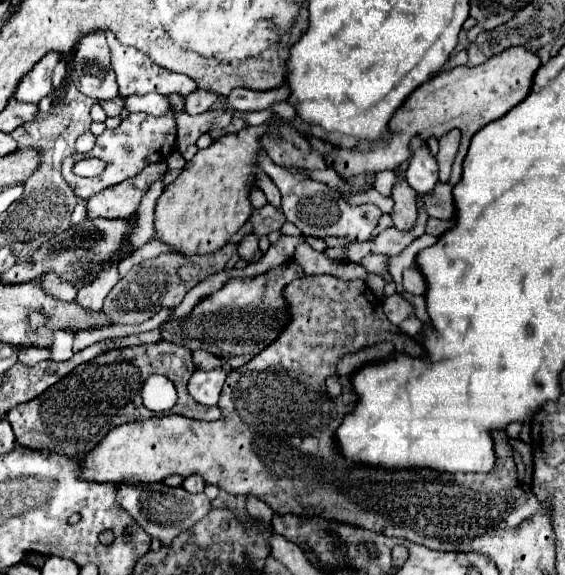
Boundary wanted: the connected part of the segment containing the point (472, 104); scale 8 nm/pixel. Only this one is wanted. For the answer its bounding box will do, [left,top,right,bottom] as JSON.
[310,46,540,186]

